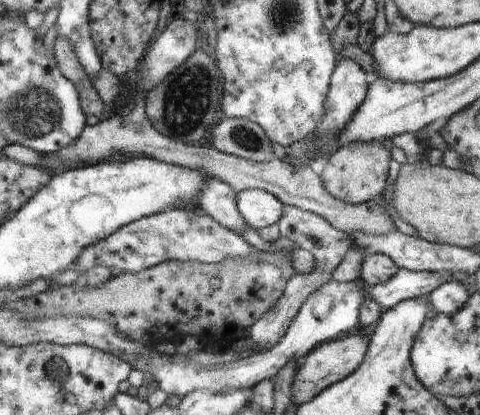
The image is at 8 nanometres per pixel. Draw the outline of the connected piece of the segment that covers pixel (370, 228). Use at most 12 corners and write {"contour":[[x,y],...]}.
{"contour":[[145,93],[42,165],[53,177],[121,155],[258,188],[349,236],[397,229],[374,200],[342,203],[309,165],[251,162],[156,131]]}

